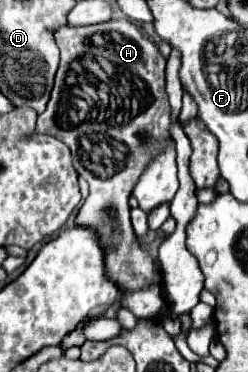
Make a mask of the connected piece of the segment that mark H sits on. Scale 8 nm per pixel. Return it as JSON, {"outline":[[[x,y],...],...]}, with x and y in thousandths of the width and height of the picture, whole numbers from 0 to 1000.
{"outline":[[[440,54],[375,70],[246,70],[222,86],[222,113],[246,134],[246,172],[222,204],[222,231],[190,296],[149,317],[149,349],[254,376],[294,414],[294,446],[359,489],[359,527],[327,554],[302,602],[367,613],[399,634],[415,672],[423,742],[512,790],[536,790],[609,763],[649,763],[633,694],[593,683],[520,591],[520,527],[593,452],[593,441],[657,409],[690,376],[690,285],[665,247],[665,151],[641,129],[577,97],[577,86],[520,54]]]}

